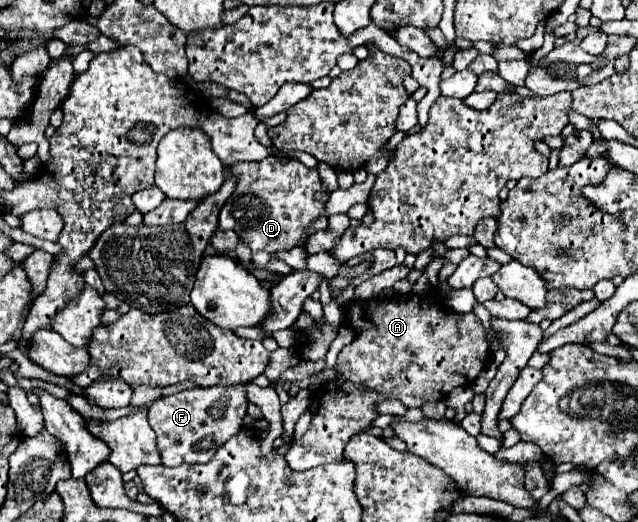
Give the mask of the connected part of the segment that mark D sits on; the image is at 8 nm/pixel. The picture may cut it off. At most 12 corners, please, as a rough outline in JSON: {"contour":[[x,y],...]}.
{"contour":[[296,158],[236,162],[220,230],[252,252],[308,242],[330,192]]}

